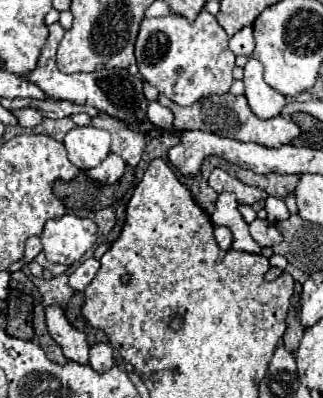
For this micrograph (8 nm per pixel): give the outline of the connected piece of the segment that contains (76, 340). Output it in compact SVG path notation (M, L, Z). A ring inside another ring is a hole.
M52 305L46 309L46 325L48 325L50 337L62 347L62 353L66 355L68 361L88 365L88 349L90 347L86 343L86 335L82 331L76 331L68 323L62 307Z

